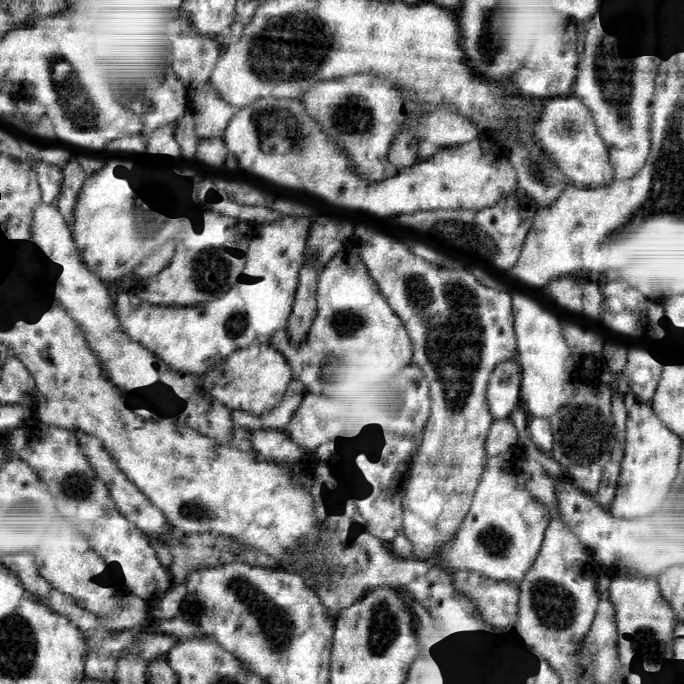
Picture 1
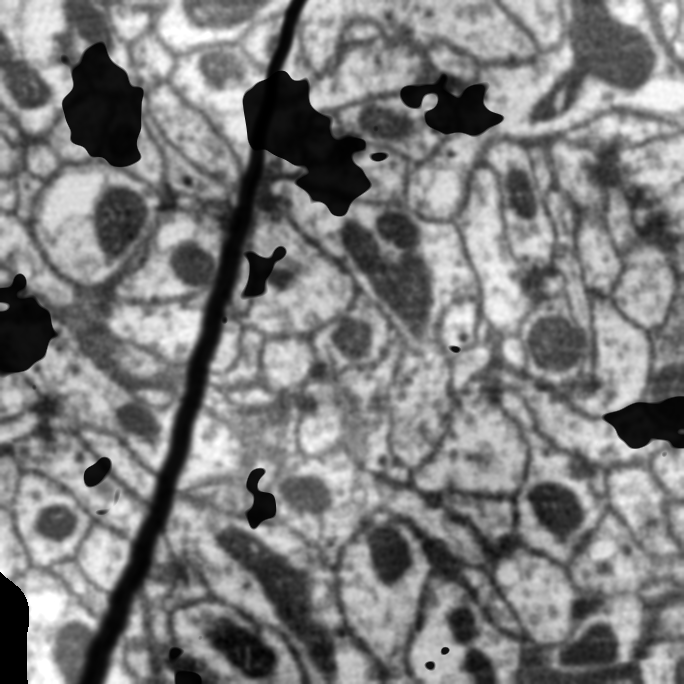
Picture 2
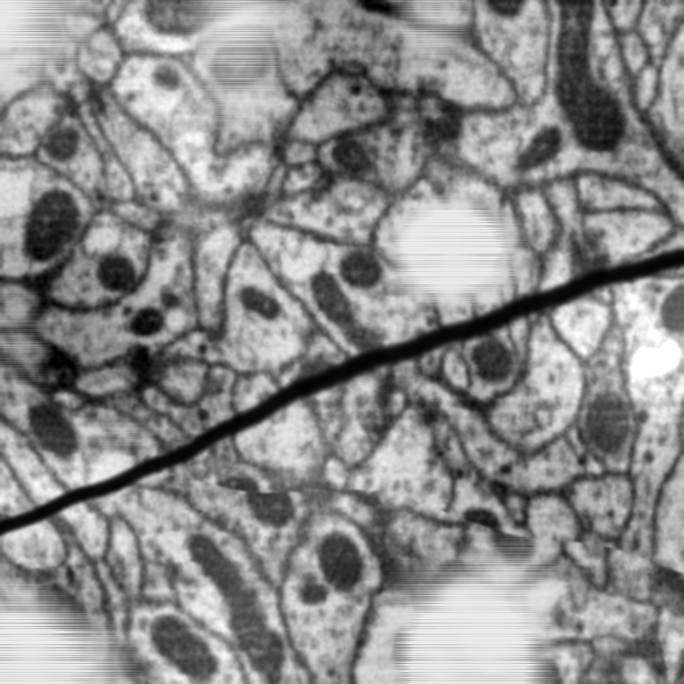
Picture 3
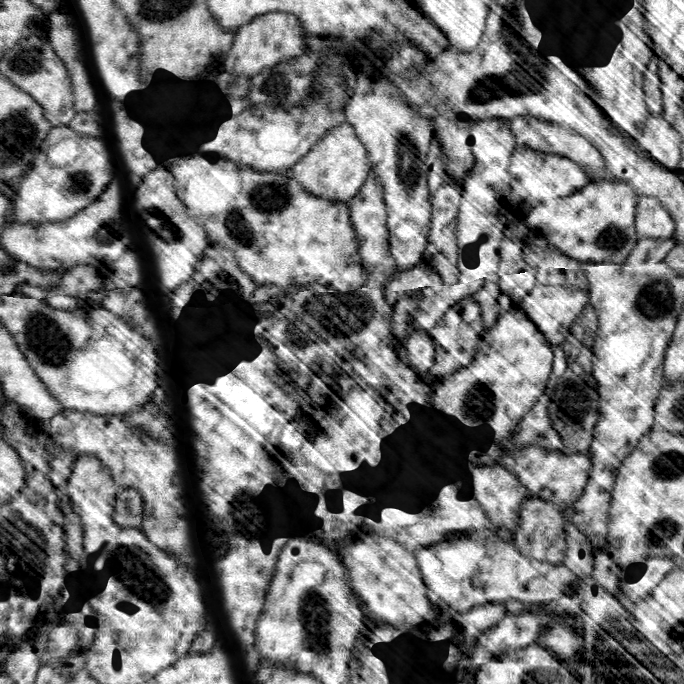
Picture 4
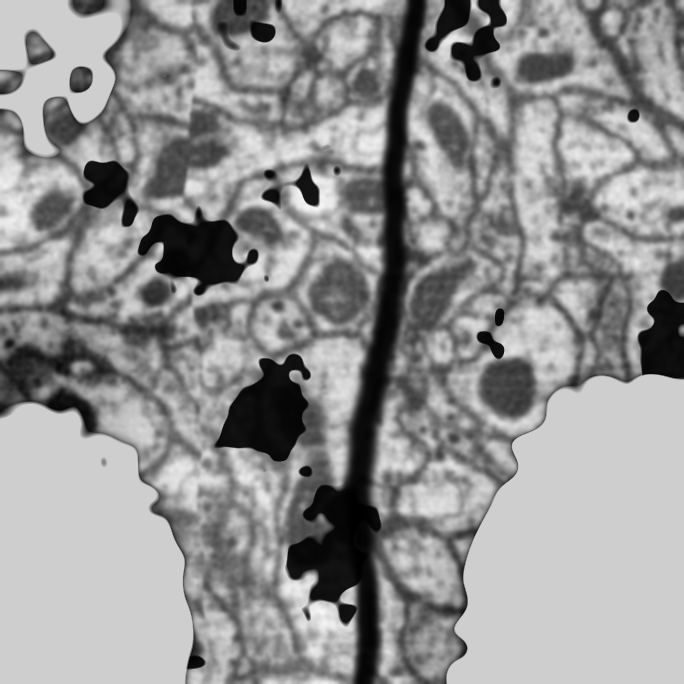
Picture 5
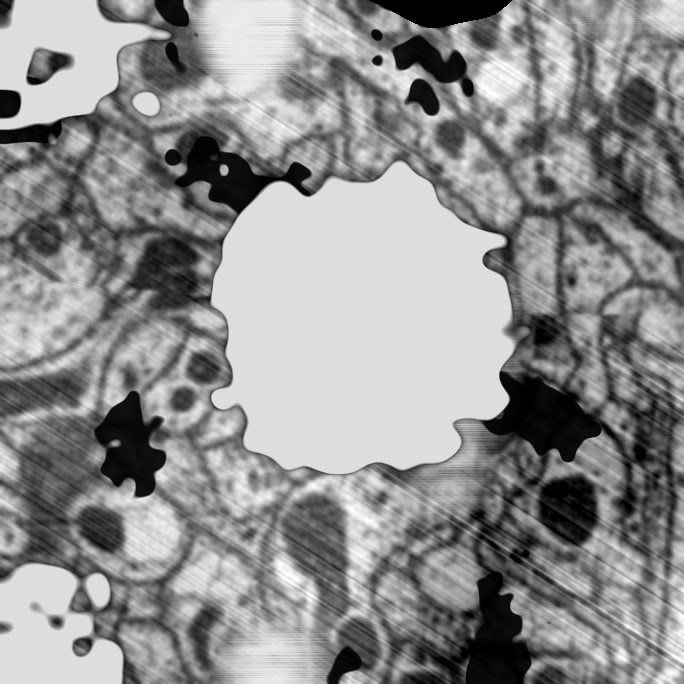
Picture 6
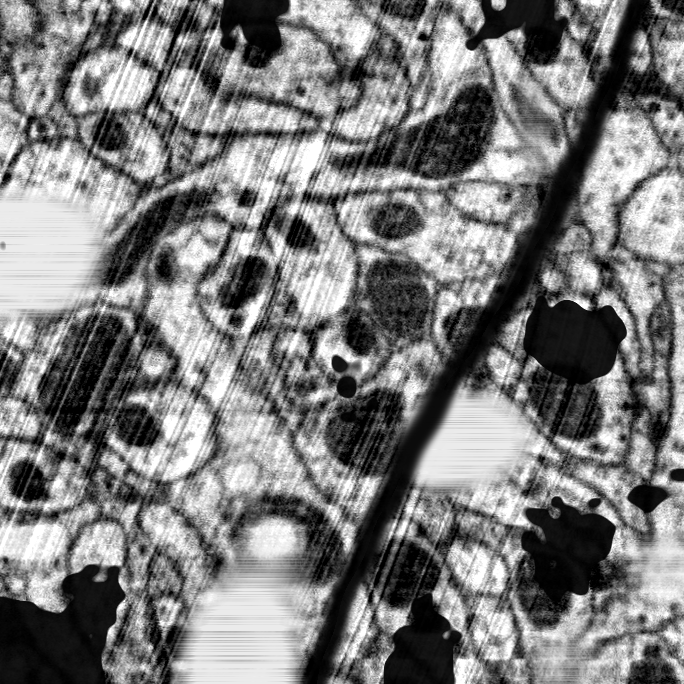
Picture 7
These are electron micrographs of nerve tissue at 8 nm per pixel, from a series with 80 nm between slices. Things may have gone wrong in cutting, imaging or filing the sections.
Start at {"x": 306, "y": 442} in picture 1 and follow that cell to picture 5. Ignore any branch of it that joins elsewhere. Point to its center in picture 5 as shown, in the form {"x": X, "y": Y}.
{"x": 279, "y": 325}

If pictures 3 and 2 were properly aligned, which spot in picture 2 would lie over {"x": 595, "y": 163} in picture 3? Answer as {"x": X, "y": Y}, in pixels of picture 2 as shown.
{"x": 620, "y": 102}

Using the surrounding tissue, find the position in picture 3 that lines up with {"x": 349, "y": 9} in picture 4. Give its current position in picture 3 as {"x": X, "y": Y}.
{"x": 411, "y": 65}

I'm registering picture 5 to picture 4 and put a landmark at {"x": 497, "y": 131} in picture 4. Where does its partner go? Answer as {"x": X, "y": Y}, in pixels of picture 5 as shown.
{"x": 543, "y": 111}

